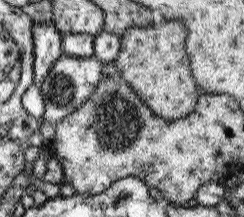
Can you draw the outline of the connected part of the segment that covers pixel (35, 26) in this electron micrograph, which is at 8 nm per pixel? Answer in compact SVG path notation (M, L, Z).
M34 21L31 24L33 47L33 82L40 84L52 63L61 55L61 33L53 21Z

